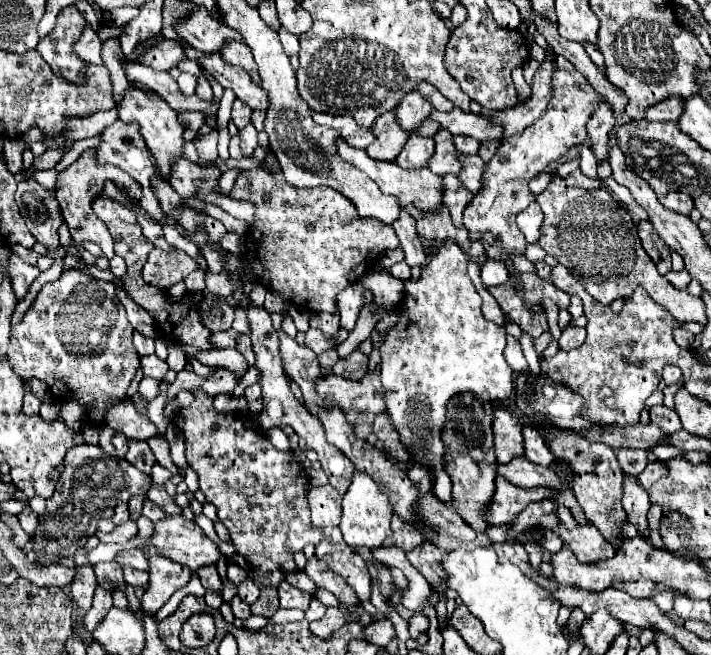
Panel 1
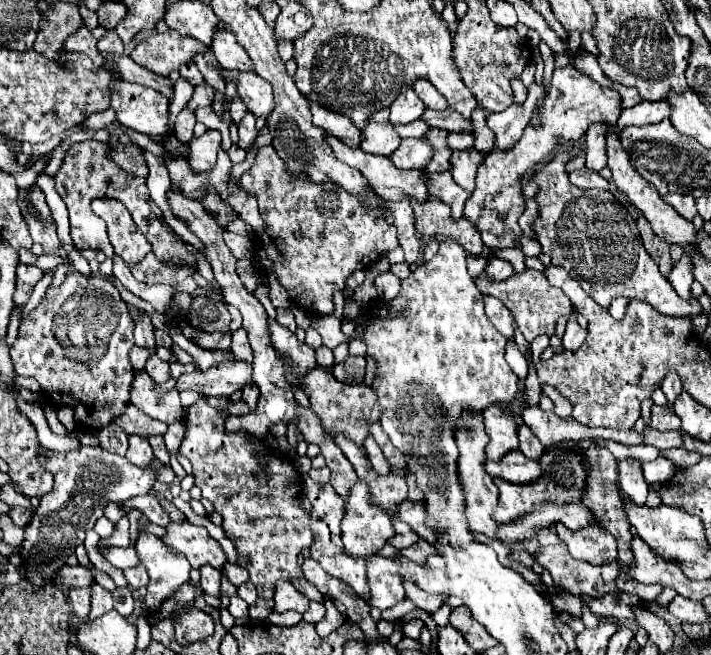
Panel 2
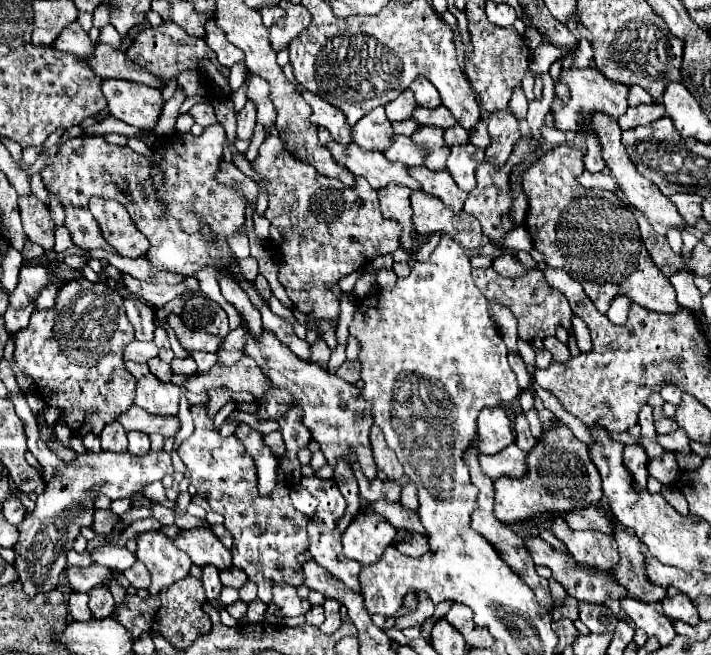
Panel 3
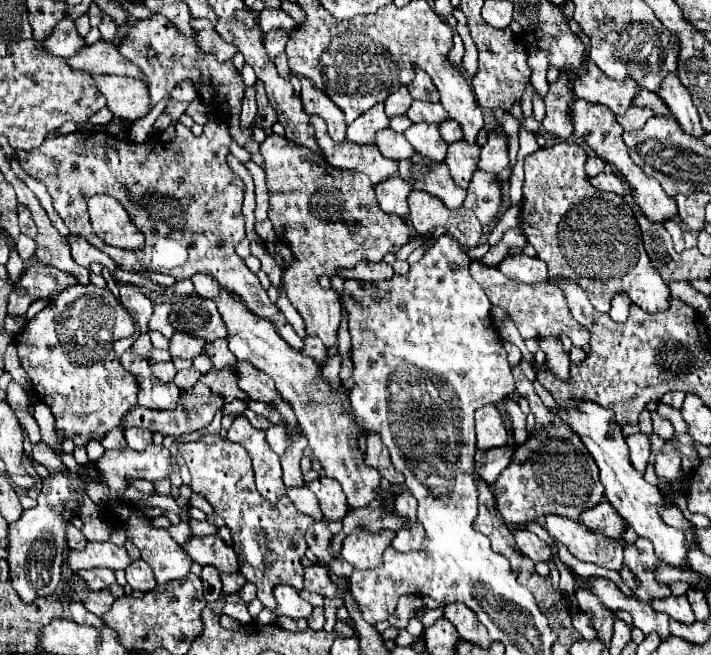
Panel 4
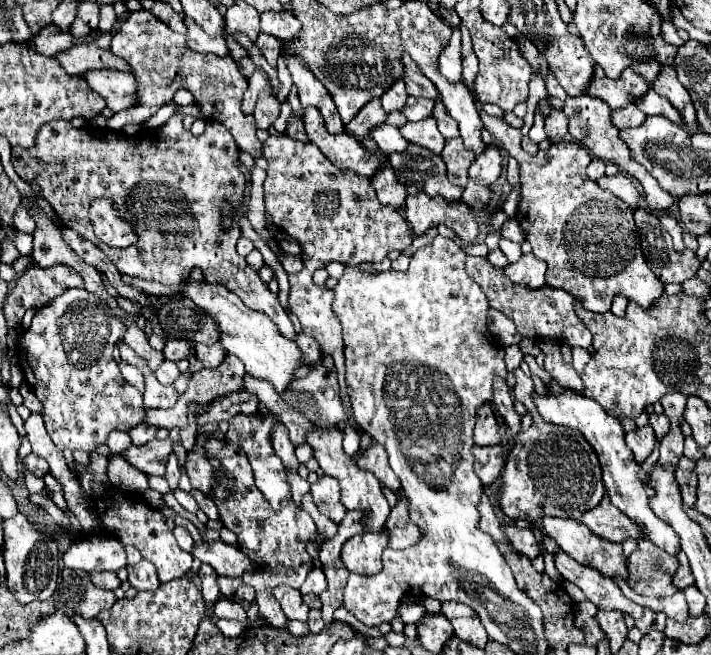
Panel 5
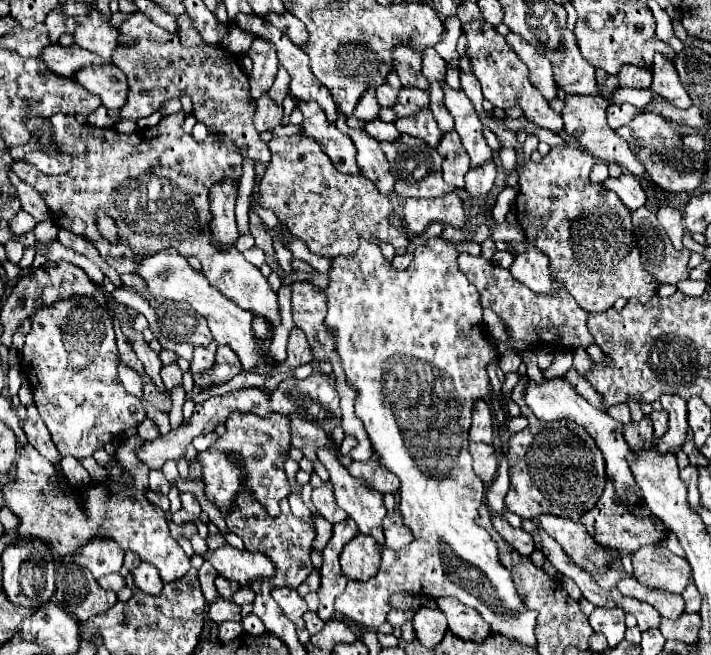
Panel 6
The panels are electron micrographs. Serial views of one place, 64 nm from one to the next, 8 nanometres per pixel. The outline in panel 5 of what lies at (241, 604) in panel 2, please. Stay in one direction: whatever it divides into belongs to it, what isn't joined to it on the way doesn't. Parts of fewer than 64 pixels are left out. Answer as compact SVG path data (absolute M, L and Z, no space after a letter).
M222 598L220 602L214 604L214 614L216 618L228 618L228 620L238 620L242 624L248 624L248 616L246 616L246 610L234 602L234 600L228 600L228 598Z

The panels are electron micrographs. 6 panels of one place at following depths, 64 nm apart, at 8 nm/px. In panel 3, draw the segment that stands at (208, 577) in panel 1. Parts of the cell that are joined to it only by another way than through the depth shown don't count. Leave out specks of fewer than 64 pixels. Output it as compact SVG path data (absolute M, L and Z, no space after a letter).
M210 566L202 568L202 584L204 584L204 590L206 590L206 600L208 602L218 600L220 590L222 590L222 582L218 578L218 570L216 568L210 568Z

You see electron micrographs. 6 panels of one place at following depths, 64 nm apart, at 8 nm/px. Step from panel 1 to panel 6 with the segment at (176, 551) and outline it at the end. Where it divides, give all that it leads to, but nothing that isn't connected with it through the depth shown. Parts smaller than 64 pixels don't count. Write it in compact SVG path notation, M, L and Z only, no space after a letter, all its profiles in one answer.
M224 544L216 550L208 550L204 554L216 572L228 580L234 580L242 586L248 586L252 580L274 576L274 564L266 560L266 556L250 554L246 550L238 550L230 544Z

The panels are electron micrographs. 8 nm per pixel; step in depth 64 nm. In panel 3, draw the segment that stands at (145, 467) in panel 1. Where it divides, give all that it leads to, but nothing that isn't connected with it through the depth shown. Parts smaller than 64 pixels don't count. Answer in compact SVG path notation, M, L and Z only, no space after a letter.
M128 432L128 452L132 456L144 456L150 452L150 440L144 432Z

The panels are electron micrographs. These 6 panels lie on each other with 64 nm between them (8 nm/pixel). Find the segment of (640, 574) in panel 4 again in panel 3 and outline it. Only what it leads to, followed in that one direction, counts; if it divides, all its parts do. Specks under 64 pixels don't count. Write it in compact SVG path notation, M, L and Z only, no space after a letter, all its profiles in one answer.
M618 522L614 524L612 536L620 552L620 562L614 570L618 584L624 586L632 598L638 598L642 602L652 604L662 600L666 596L666 590L650 584L646 576L642 576L642 554L638 552L638 544L642 542L638 542L636 536L628 534L628 530Z

